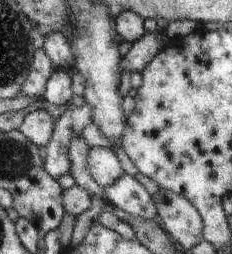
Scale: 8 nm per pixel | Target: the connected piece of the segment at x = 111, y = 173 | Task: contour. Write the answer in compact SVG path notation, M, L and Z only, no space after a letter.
M90 146L87 153L87 170L93 180L106 187L124 174L113 148Z

